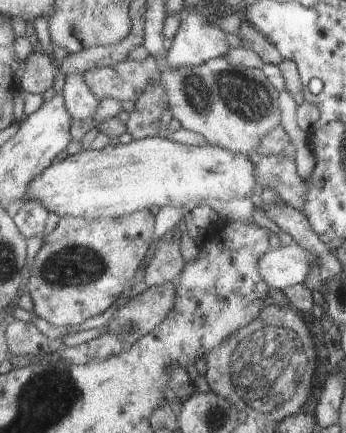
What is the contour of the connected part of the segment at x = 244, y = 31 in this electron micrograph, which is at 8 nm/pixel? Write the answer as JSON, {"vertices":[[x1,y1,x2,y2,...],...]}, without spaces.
{"vertices":[[242,18,239,32,236,34,240,41,240,51,247,50,259,55,265,64,281,63,282,57,277,47,273,45,251,22]]}

